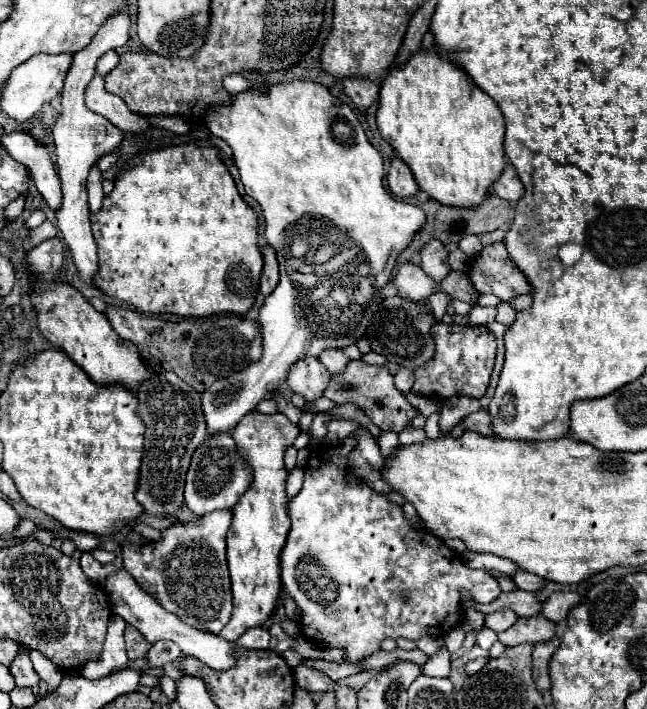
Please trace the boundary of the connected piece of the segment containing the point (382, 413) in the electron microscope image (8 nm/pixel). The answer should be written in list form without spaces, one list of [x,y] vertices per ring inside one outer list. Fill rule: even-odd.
[[[351,361],[347,369],[341,375],[331,377],[329,387],[325,391],[325,397],[335,401],[337,405],[353,403],[361,411],[369,415],[369,419],[381,429],[381,431],[395,431],[401,433],[419,413],[403,395],[397,391],[393,375],[389,373],[387,367],[377,367],[377,365],[367,365],[363,361]]]

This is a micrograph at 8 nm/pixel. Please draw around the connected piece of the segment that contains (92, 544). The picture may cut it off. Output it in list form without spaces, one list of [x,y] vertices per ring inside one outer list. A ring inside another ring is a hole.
[[[75,533],[73,537],[77,537],[77,545],[75,549],[83,551],[83,553],[93,553],[95,549],[101,547],[101,539],[97,535],[89,535],[89,533]]]

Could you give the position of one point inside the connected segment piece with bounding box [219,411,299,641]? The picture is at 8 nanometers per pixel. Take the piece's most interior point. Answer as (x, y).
(260, 523)

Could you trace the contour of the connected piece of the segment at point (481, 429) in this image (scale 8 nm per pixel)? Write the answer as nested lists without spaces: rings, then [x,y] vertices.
[[[483,409],[467,415],[467,417],[461,421],[461,425],[463,425],[465,431],[473,431],[473,433],[477,433],[477,435],[489,435],[489,433],[491,433],[489,413],[483,411]]]

